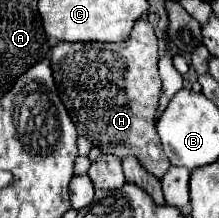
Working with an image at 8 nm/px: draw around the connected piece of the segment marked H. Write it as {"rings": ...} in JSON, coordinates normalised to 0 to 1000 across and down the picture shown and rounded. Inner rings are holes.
{"rings":[[[635,87],[598,142],[598,170],[553,197],[297,197],[269,188],[251,216],[233,216],[233,317],[242,362],[269,417],[269,445],[315,509],[352,610],[397,628],[434,674],[452,674],[470,702],[525,711],[543,729],[607,711],[635,729],[644,766],[708,812],[744,812],[781,748],[735,702],[726,720],[680,720],[680,665],[726,665],[726,628],[708,601],[708,518],[726,500],[726,445],[735,445],[735,353],[717,326],[717,271],[726,271],[726,188],[708,170],[708,133],[671,87]]]}

